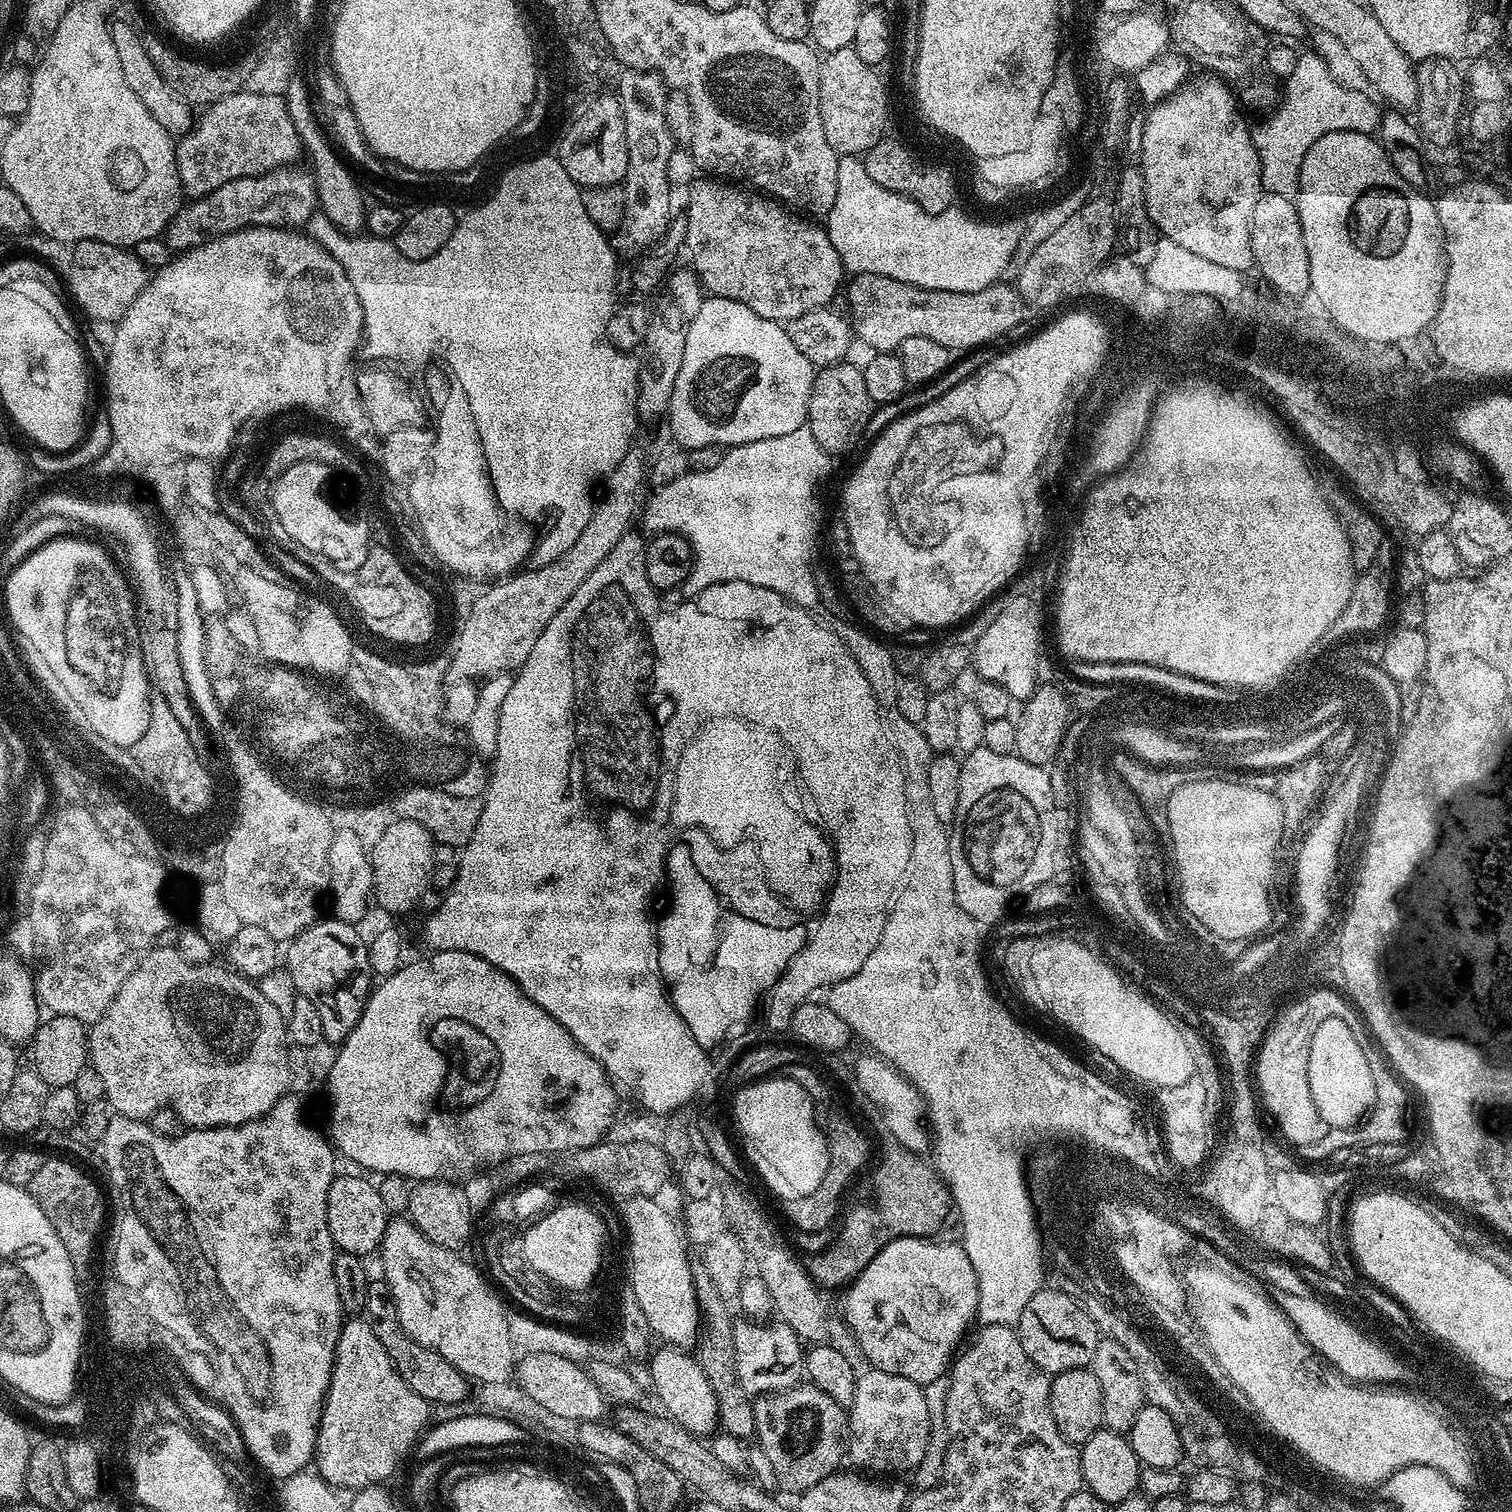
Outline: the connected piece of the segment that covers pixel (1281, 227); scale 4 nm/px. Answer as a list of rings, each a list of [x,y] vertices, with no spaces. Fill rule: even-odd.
[[[1261,191],[1258,202],[1254,202],[1254,215],[1250,217],[1250,246],[1254,250],[1254,268],[1276,292],[1284,296],[1308,296],[1310,282],[1310,257],[1306,255],[1306,238],[1302,238],[1302,222],[1298,218],[1293,197]]]

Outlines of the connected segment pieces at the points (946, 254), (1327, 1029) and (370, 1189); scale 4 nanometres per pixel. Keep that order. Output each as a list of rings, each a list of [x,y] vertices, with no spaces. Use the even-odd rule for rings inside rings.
[[[859,156],[840,157],[838,194],[834,194],[834,206],[826,217],[830,242],[834,242],[834,250],[838,250],[849,273],[885,275],[930,291],[942,292],[980,291],[1001,279],[1000,275],[1007,270],[1016,248],[1020,248],[1022,244],[1015,229],[1005,228],[1001,222],[987,224],[984,220],[975,220],[959,207],[930,214],[910,198],[894,194],[894,190],[886,190],[886,186],[878,186],[878,182],[872,184],[861,165]]]
[[[1326,1018],[1308,1043],[1308,1085],[1314,1106],[1329,1128],[1350,1129],[1368,1116],[1375,1102],[1374,1079],[1361,1037],[1342,1018]]]
[[[337,1175],[326,1194],[326,1222],[330,1226],[332,1243],[339,1251],[368,1258],[371,1252],[373,1255],[379,1249],[389,1221],[389,1214],[384,1213],[384,1200],[370,1181],[360,1176]]]

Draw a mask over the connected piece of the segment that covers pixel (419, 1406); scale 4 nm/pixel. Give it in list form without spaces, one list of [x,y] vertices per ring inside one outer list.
[[[348,1318],[340,1326],[340,1337],[336,1343],[336,1357],[332,1363],[332,1377],[328,1392],[324,1396],[324,1409],[320,1414],[320,1425],[316,1434],[315,1467],[320,1475],[328,1476],[336,1483],[351,1484],[354,1490],[371,1488],[385,1483],[387,1476],[396,1472],[396,1463],[417,1447],[426,1425],[429,1423],[430,1405],[398,1374],[386,1346],[374,1338],[374,1330],[367,1319]]]

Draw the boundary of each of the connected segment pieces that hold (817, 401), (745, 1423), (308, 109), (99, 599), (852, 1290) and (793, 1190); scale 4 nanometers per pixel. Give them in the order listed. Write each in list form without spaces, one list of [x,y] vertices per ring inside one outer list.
[[[841,362],[831,364],[828,368],[821,368],[814,378],[814,386],[810,394],[810,406],[808,407],[807,428],[818,438],[818,446],[822,446],[825,452],[835,454],[835,452],[848,452],[864,436],[864,431],[868,428],[868,423],[872,420],[874,405],[870,398],[870,390],[866,390],[866,378],[863,367]]]
[[[695,1265],[692,1272],[692,1281],[695,1283],[696,1301],[700,1310],[700,1335],[697,1337],[695,1355],[706,1374],[707,1380],[714,1389],[714,1396],[718,1399],[719,1418],[721,1429],[741,1440],[751,1439],[755,1435],[756,1422],[751,1397],[742,1390],[737,1378],[737,1368],[734,1366],[733,1326],[727,1303],[718,1294],[710,1276],[703,1265]]]
[[[294,84],[290,87],[286,100],[288,101],[288,114],[292,124],[294,124],[294,130],[298,133],[301,149],[306,156],[310,156],[312,162],[310,170],[314,178],[319,209],[327,214],[327,217],[337,228],[342,228],[347,232],[353,231],[356,222],[363,221],[366,210],[366,204],[362,202],[362,196],[353,176],[342,164],[343,159],[339,156],[331,140],[328,139],[327,131],[316,115],[313,105],[306,104],[306,107],[302,108],[300,85]]]
[[[79,535],[62,536],[58,540],[52,540],[41,549],[32,550],[25,560],[21,559],[15,567],[8,572],[8,581],[4,584],[4,600],[8,603],[7,619],[11,627],[17,628],[24,635],[27,647],[31,648],[38,657],[39,663],[50,673],[51,679],[57,685],[70,693],[70,698],[74,698],[75,703],[84,707],[84,712],[96,723],[98,730],[104,732],[103,738],[107,743],[112,743],[121,750],[131,749],[142,734],[146,734],[146,726],[150,722],[150,702],[148,694],[150,691],[150,681],[148,672],[144,668],[144,659],[140,653],[140,640],[136,637],[136,597],[134,589],[126,575],[125,569],[100,544],[95,544],[92,540],[80,540]]]
[[[906,1237],[898,1238],[856,1275],[842,1295],[844,1320],[852,1327],[861,1354],[869,1360],[867,1363],[883,1372],[910,1378],[910,1382],[921,1386],[934,1383],[949,1371],[961,1347],[960,1339],[967,1334],[972,1320],[974,1324],[977,1319],[978,1278],[962,1245],[917,1243]]]
[[[770,1079],[745,1083],[732,1100],[732,1116],[744,1139],[742,1152],[747,1163],[756,1167],[765,1186],[781,1196],[781,1201],[806,1198],[806,1194],[818,1190],[828,1165],[828,1151],[820,1148],[820,1140],[812,1140],[812,1115],[808,1111],[814,1100],[797,1082]]]

